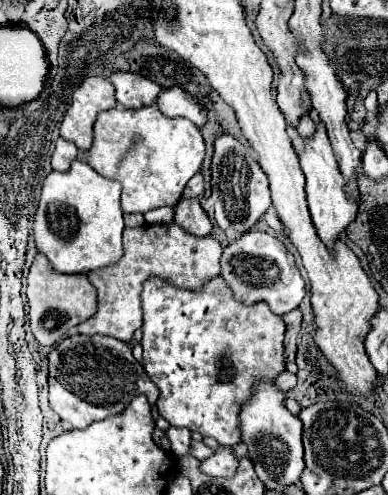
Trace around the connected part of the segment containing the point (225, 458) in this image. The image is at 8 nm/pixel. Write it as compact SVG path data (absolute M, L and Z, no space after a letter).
M221 447L215 455L201 461L201 471L209 477L229 477L233 471L237 471L237 459L231 449Z

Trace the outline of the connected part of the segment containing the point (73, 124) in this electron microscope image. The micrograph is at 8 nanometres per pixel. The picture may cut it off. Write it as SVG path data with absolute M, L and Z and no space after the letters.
M89 77L71 97L71 107L67 109L61 123L61 137L73 141L81 151L93 145L93 125L101 111L113 109L117 105L115 87L105 77Z

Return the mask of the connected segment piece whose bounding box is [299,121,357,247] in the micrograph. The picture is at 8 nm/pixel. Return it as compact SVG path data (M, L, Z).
M317 121L315 123L315 133L311 137L303 139L303 151L301 151L299 159L301 159L303 175L307 179L305 191L307 191L307 203L309 203L313 225L317 229L319 239L327 247L331 247L333 241L339 239L339 233L357 217L357 205L351 203L347 199L345 191L343 191L345 181L343 181L343 175L339 173L337 159L335 159L335 153L331 149L331 145L329 145L329 137L327 137L323 121Z

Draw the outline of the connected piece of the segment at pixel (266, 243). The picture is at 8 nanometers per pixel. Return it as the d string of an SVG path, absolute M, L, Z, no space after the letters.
M247 231L235 243L223 249L221 277L225 283L229 283L229 289L239 303L253 305L263 301L275 315L285 315L297 309L305 297L305 281L295 263L295 257L277 237L263 231Z

